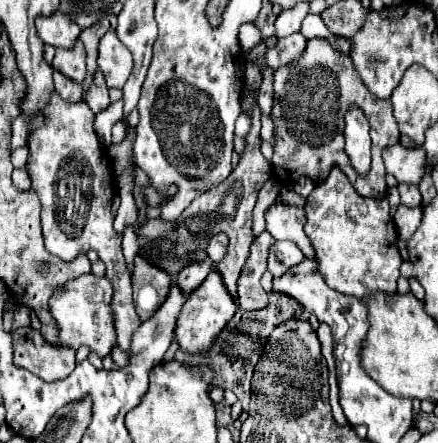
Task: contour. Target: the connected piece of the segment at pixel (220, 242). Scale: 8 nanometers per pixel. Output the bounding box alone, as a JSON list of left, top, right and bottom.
[206,233,228,263]

